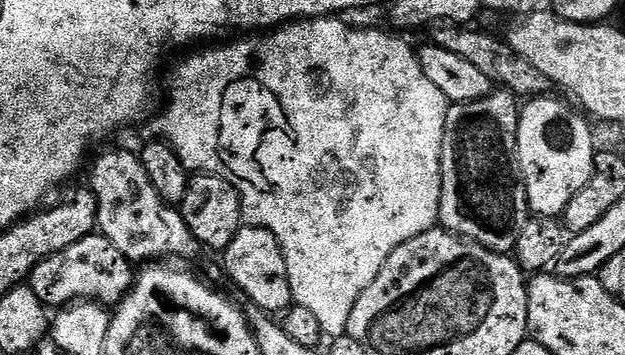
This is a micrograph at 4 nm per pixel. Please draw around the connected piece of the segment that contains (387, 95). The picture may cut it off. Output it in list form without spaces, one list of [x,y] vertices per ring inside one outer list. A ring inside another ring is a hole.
[[[334,16],[295,18],[291,20],[290,23],[267,31],[265,34],[250,34],[245,38],[235,39],[238,40],[235,44],[226,44],[223,48],[210,48],[207,52],[198,52],[195,56],[190,56],[187,60],[180,61],[179,64],[175,66],[174,73],[170,76],[170,105],[167,106],[166,113],[164,113],[163,116],[156,117],[155,120],[148,121],[146,124],[146,132],[150,135],[150,138],[161,138],[165,143],[174,147],[187,173],[197,174],[200,172],[207,172],[208,174],[219,176],[227,180],[240,194],[240,198],[242,199],[242,219],[249,227],[263,228],[272,234],[276,234],[276,242],[280,242],[280,246],[284,250],[284,258],[288,266],[288,286],[292,286],[292,298],[294,299],[294,303],[300,306],[308,306],[310,313],[320,322],[323,333],[330,338],[347,335],[346,327],[348,326],[348,318],[352,318],[352,306],[356,306],[360,294],[364,290],[368,290],[368,286],[372,286],[372,282],[376,282],[376,274],[380,274],[384,262],[391,254],[400,246],[404,246],[404,242],[408,242],[412,238],[424,234],[427,230],[435,227],[435,225],[439,223],[438,211],[440,210],[440,198],[442,197],[442,143],[444,142],[444,122],[446,121],[446,115],[451,106],[446,96],[440,94],[439,88],[428,79],[428,74],[424,74],[424,70],[418,61],[417,51],[415,51],[413,47],[410,49],[409,46],[402,41],[405,39],[403,39],[401,35],[395,34],[390,30],[381,32],[378,28],[353,28],[352,25],[345,24],[342,20],[345,19],[335,18]]]

